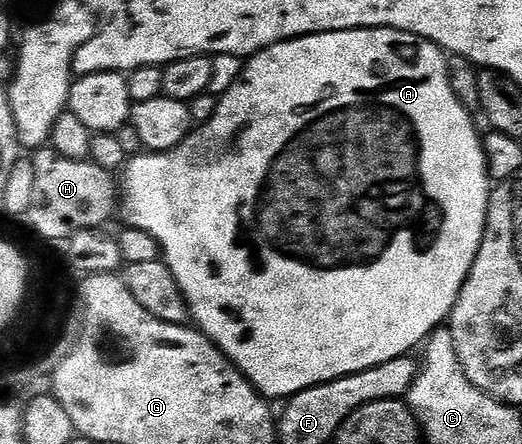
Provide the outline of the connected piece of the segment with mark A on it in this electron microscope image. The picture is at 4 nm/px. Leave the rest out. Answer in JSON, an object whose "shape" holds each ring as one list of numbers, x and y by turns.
{"shape":[[350,29,349,31,317,33,313,37,298,37,295,41,282,41,273,47,261,50,254,57,246,58,236,82,229,87,227,93,219,97,219,106,217,111,213,111,213,119,202,122,181,144,164,153,143,151,128,160,121,173,123,176,123,181,121,177,121,217,130,228,145,231,153,235,153,239,157,239,162,260,166,261,173,271,183,292,183,298,188,303,190,316,201,332,239,368,240,373,259,390,264,398,288,399,295,393,303,392,315,385,325,384,327,381,349,376,351,373,363,372,379,364,389,363,390,360,398,357,408,356,414,345,422,346,427,338,450,318,451,308,454,307,457,295,477,259,477,251,483,242,483,232,487,222,489,196,487,160,483,154,481,133,475,130,471,117,472,114,460,103,457,95,453,95,453,87,449,87,447,57,444,50,423,37,412,33,399,33,395,29]]}

